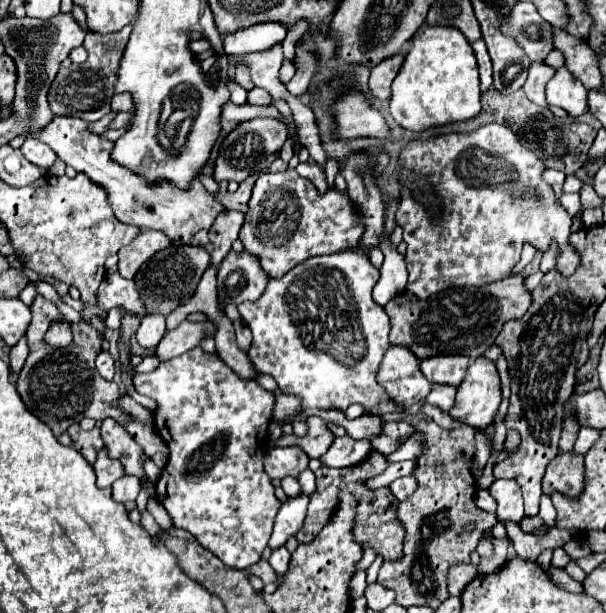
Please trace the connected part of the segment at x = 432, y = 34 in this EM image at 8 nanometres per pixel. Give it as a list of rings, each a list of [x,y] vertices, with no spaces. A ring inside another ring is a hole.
[[[428,26],[412,38],[412,50],[406,54],[398,78],[392,84],[390,114],[398,126],[424,132],[432,126],[462,122],[482,112],[480,80],[476,56],[460,30],[450,26]]]

